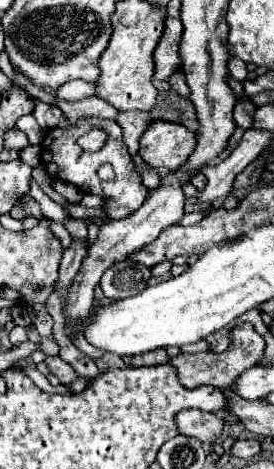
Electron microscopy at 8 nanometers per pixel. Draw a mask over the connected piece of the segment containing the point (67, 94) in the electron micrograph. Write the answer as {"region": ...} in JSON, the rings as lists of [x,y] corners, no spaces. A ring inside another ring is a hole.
{"region":[[[74,80],[74,82],[68,82],[66,86],[60,86],[56,90],[56,100],[82,100],[82,98],[88,98],[90,94],[94,94],[94,84],[90,82],[82,82],[82,80]]]}

